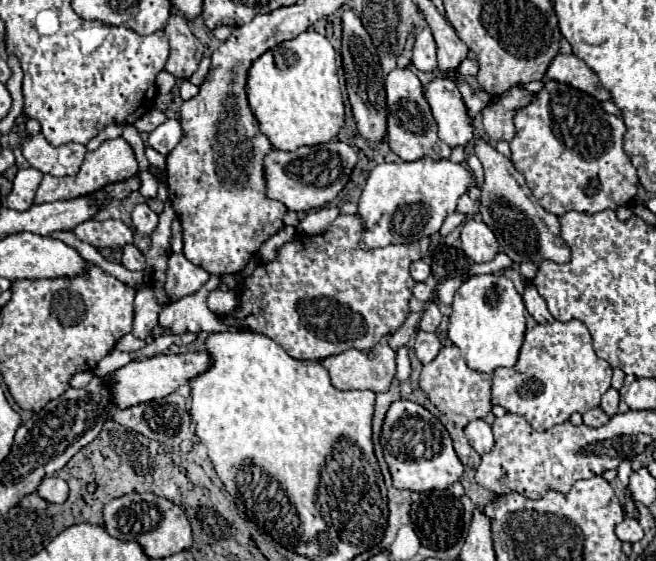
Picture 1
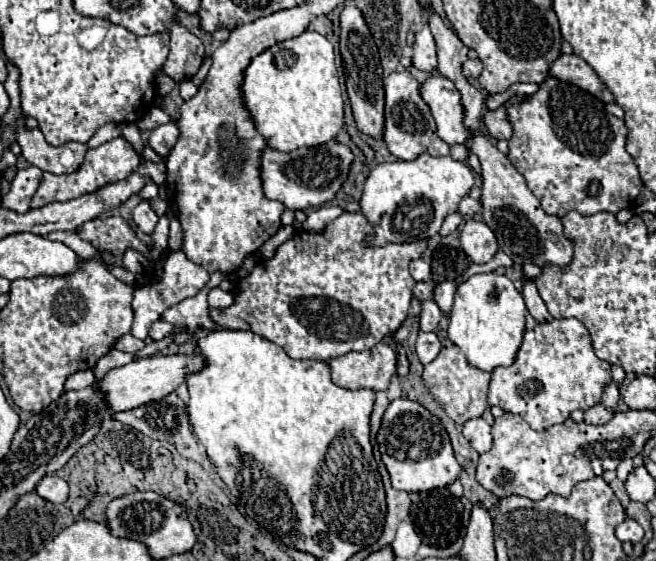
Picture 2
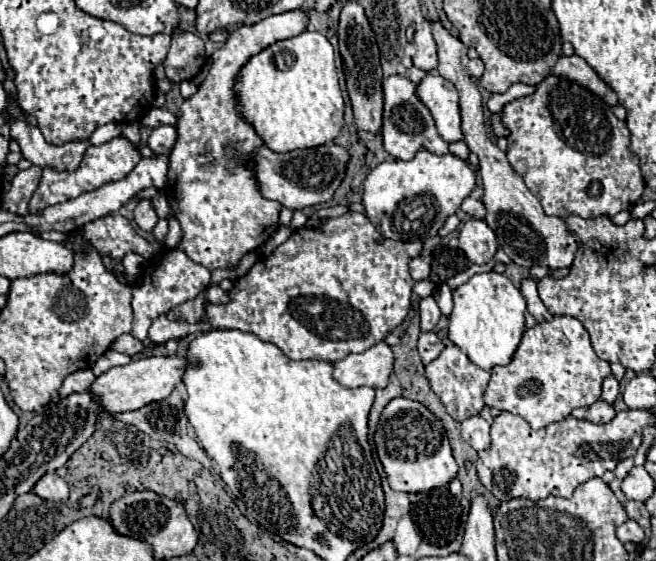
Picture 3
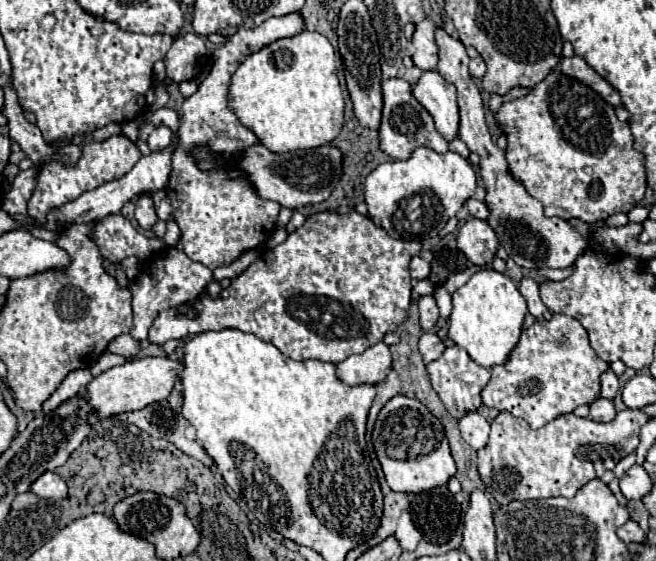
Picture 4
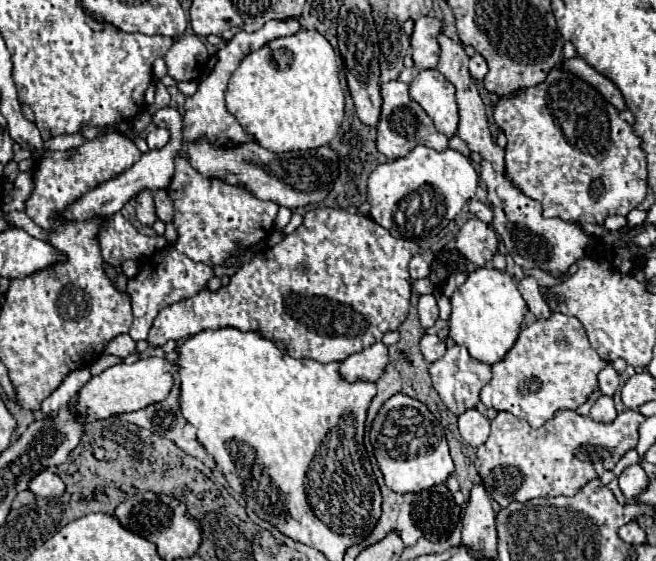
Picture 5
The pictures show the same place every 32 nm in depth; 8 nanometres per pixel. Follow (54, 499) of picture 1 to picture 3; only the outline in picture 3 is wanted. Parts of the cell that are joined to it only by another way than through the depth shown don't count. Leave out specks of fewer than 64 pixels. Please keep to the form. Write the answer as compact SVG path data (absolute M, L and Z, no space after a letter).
M44 474L36 482L32 492L38 494L42 500L50 500L50 502L68 500L68 484L58 474Z

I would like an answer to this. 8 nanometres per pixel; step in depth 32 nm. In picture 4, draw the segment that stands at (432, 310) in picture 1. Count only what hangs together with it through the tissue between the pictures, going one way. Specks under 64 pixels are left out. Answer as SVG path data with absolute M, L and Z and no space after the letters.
M422 296L418 300L418 308L420 308L420 326L422 326L422 330L424 332L432 330L434 324L438 322L438 318L440 318L434 296Z

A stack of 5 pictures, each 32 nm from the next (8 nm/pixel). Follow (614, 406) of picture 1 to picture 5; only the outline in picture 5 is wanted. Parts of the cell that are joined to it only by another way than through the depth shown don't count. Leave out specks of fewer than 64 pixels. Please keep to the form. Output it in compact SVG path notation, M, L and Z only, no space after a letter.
M608 362L608 366L598 374L598 380L600 380L600 392L604 396L614 396L616 388L618 388L618 374L616 370L612 368L612 364Z

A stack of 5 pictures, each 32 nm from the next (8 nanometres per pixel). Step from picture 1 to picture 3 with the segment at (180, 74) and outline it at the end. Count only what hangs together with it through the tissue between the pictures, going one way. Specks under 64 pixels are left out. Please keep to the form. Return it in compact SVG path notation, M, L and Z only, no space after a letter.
M174 30L172 34L172 46L168 52L168 58L164 60L164 70L166 76L172 82L182 82L186 78L194 78L200 68L206 62L206 52L204 52L204 42L200 36L184 32L184 30Z

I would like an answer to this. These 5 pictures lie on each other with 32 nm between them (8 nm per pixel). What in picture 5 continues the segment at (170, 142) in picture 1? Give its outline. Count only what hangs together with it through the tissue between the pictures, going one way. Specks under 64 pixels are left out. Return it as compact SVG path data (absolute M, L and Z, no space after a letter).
M156 128L156 130L152 130L152 132L148 134L148 138L146 138L150 150L160 150L162 146L168 144L168 140L170 140L170 132L168 132L166 128Z

